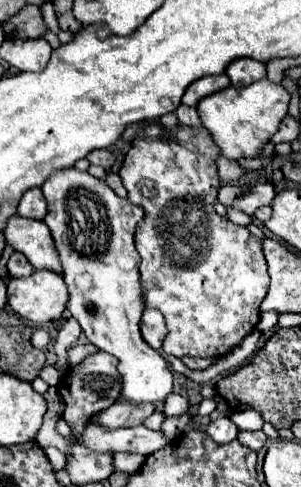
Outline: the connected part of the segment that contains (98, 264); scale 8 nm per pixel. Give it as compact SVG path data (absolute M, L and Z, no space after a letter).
M76 168L52 174L44 182L42 192L48 202L44 222L52 232L64 282L68 284L66 308L94 346L118 358L122 402L152 406L164 402L172 394L172 372L164 358L144 342L138 328L144 302L138 286L140 256L134 248L134 228L144 212L126 198L116 196L104 180L92 178L88 172Z

